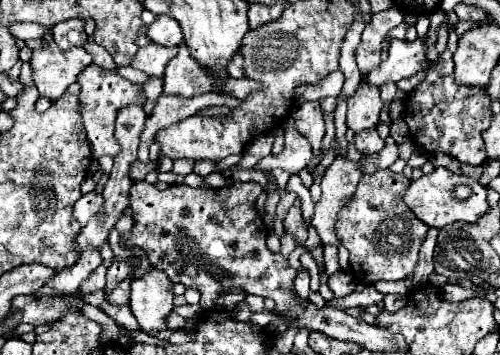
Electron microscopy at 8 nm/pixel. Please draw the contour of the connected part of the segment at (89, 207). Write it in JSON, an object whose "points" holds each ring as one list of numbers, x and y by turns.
{"points":[[87,193,87,195,83,195,83,197,75,203,75,207,73,207,73,217,81,223,81,227,85,227,85,225,89,223,89,219,99,213,101,205,103,205,103,197,101,197,101,195,97,195,97,193]]}

